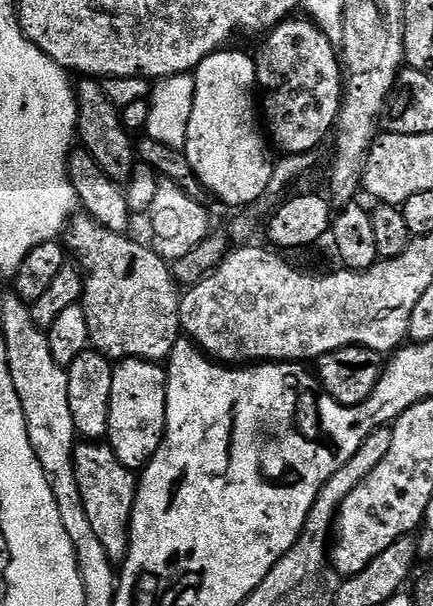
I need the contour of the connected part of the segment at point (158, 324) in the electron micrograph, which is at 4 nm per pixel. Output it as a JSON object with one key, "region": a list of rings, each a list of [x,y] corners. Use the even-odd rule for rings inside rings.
{"region":[[[89,217],[75,218],[64,232],[65,246],[84,272],[80,305],[86,310],[88,317],[90,347],[111,361],[146,359],[150,363],[158,363],[169,360],[174,346],[178,344],[183,334],[180,321],[182,300],[179,284],[167,260],[161,259],[149,246],[141,247],[136,240],[126,238],[130,237],[116,231],[109,231]]]}

